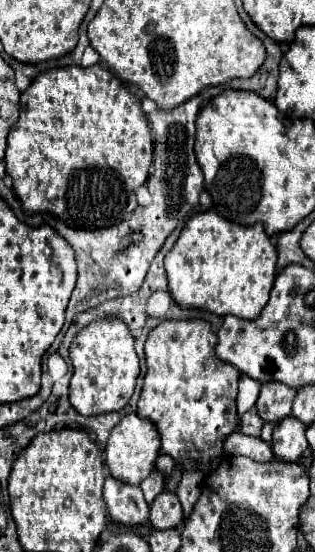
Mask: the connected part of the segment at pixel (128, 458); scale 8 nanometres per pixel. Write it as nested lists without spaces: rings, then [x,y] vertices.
[[[130,413],[110,433],[110,439],[106,445],[108,473],[116,481],[122,481],[128,485],[140,485],[150,475],[154,461],[158,459],[158,449],[160,449],[160,435],[152,425],[152,421],[140,419],[136,413]]]

